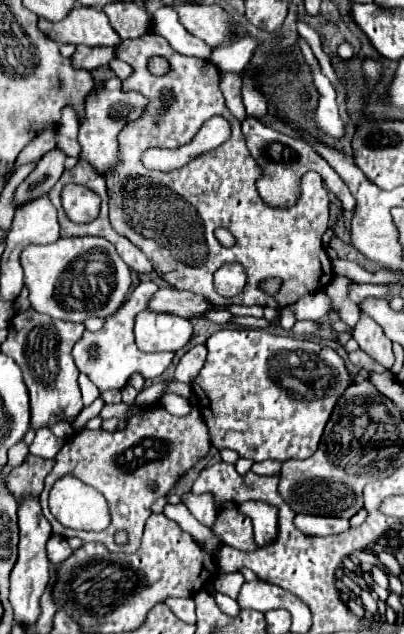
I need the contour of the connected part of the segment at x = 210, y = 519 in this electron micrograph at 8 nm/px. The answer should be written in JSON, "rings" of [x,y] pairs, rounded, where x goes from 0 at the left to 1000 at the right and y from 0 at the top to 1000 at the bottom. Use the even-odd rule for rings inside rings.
{"rings":[[[463,776],[448,782],[448,792],[468,801],[468,808],[507,830],[522,830],[532,823],[532,785],[522,779],[483,782],[478,776]]]}

